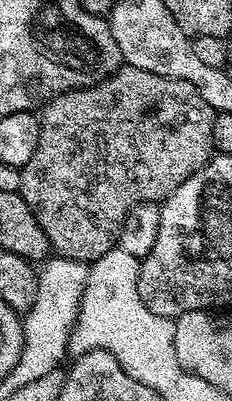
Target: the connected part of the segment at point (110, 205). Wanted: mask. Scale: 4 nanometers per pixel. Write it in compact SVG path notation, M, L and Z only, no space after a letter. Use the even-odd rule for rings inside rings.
M129 66L119 68L117 72L90 88L74 88L71 92L61 92L59 96L53 96L40 109L38 116L40 142L36 142L36 151L32 153L32 158L28 158L28 162L20 169L22 177L18 187L24 202L28 202L32 214L36 214L36 222L40 222L40 230L48 234L51 249L57 255L69 260L78 260L82 264L90 264L99 260L104 254L108 254L108 250L112 250L118 243L118 235L124 226L124 218L128 218L128 214L137 204L153 204L165 200L167 196L173 194L176 186L192 178L192 174L196 174L215 155L212 142L212 122L215 115L214 108L208 106L204 98L200 98L200 90L196 90L192 82L164 78L160 74L152 74L148 70Z

